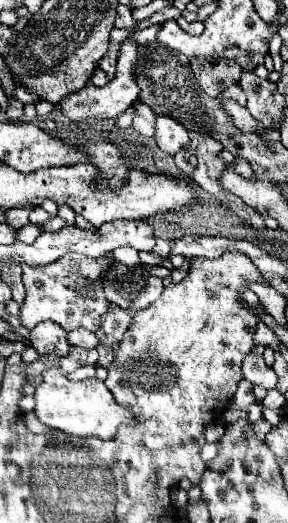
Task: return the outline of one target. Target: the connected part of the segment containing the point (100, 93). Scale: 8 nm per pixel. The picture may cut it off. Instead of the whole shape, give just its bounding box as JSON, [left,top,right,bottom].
[59,39,139,123]

